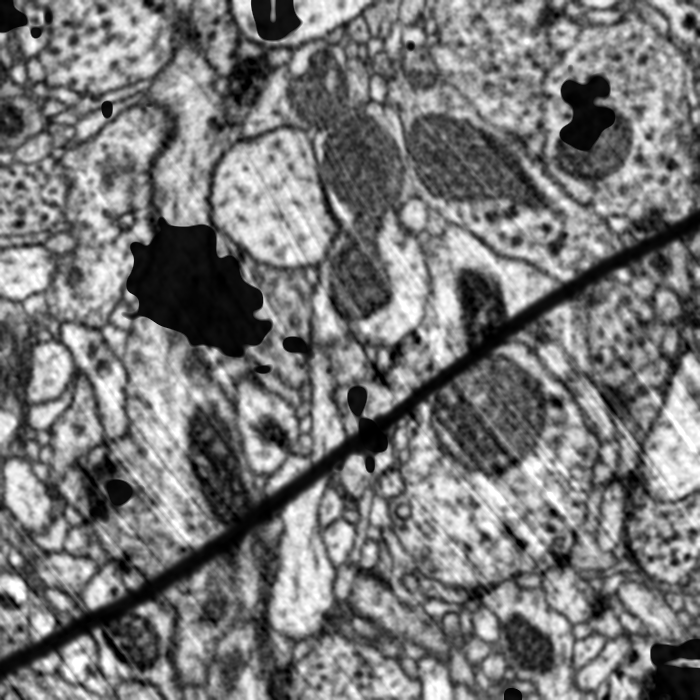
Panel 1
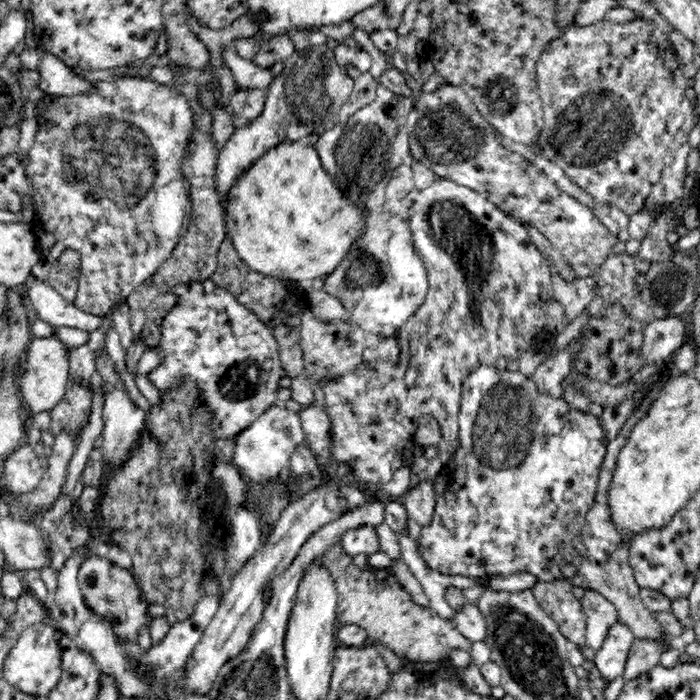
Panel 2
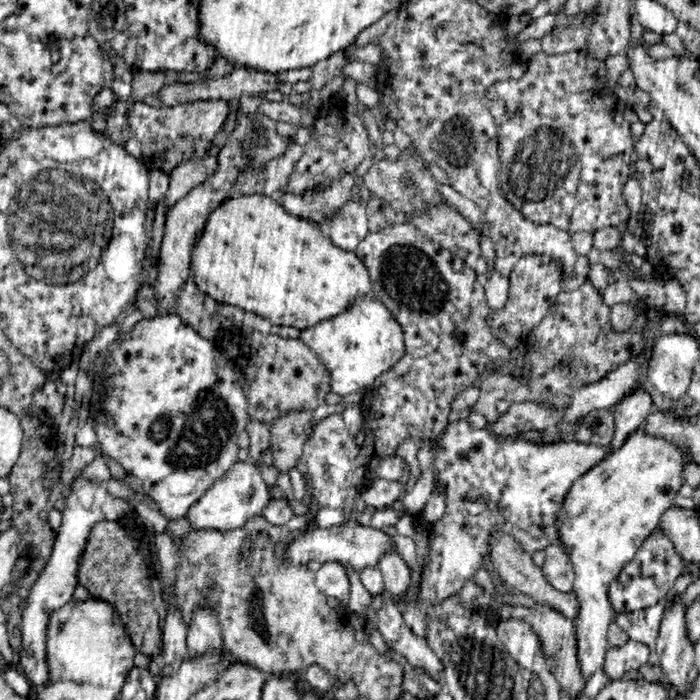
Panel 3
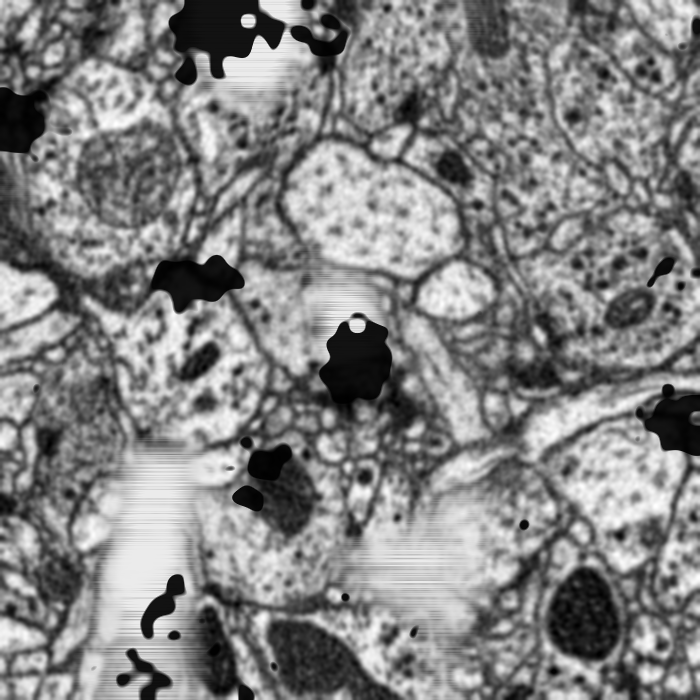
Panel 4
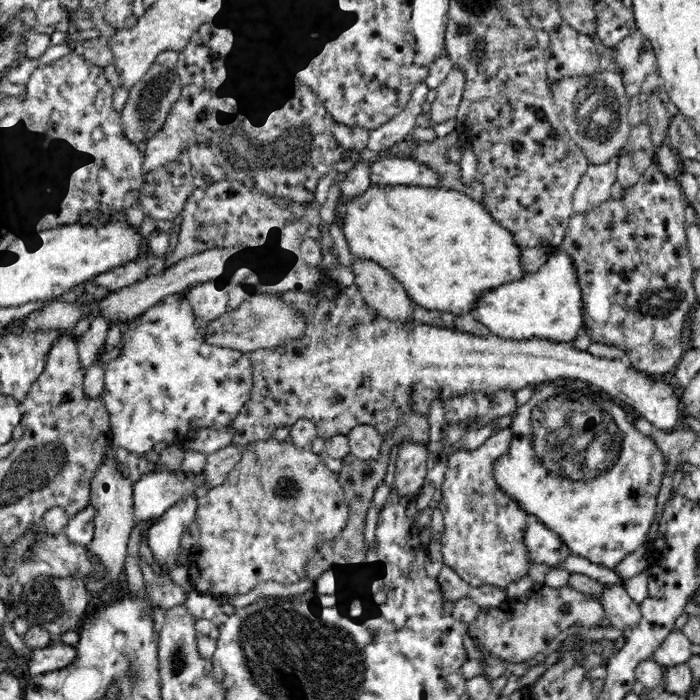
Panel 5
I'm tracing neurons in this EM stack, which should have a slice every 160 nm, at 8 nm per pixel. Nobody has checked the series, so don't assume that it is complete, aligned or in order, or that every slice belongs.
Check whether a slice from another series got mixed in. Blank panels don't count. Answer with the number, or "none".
none

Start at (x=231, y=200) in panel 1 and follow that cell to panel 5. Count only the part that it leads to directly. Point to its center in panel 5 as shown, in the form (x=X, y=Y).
(x=447, y=251)

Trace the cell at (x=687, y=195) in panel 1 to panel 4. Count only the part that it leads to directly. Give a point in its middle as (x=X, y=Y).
(x=606, y=118)

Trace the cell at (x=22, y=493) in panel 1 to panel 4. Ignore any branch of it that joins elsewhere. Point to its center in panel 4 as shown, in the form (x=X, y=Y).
(x=4, y=437)

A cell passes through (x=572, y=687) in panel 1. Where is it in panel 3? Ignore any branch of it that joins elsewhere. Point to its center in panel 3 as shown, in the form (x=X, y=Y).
(x=482, y=677)

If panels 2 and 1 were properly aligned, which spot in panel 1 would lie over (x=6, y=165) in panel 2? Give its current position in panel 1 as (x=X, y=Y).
(x=15, y=185)

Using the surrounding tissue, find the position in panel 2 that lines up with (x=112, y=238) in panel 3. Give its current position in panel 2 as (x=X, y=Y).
(x=163, y=184)

